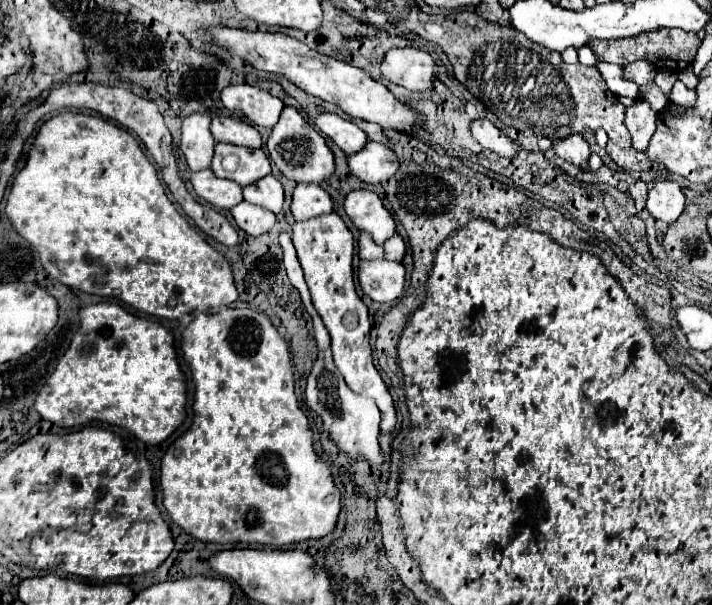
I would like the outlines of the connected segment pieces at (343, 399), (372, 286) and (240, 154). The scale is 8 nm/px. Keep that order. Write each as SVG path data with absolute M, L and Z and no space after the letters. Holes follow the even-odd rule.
M282 233L280 235L280 245L284 249L284 267L288 271L288 279L300 291L302 303L304 303L306 311L310 313L312 321L314 321L314 339L318 343L318 359L316 359L316 363L312 367L312 373L308 377L308 385L306 385L306 405L314 413L318 413L322 417L324 431L330 433L330 439L336 443L336 447L342 453L346 453L352 459L364 459L372 467L380 467L384 463L384 455L382 455L380 443L378 443L378 429L380 429L382 413L380 413L380 409L376 407L376 403L372 399L360 397L360 395L352 393L348 389L348 385L344 383L342 375L338 373L338 369L334 367L332 351L330 351L330 335L328 335L328 331L326 331L320 315L312 307L310 293L308 293L308 287L306 287L306 281L304 281L304 273L302 273L296 249L292 245L292 237L288 233Z
M362 261L358 269L362 291L378 303L396 301L404 295L406 269L394 261Z
M218 143L212 159L212 171L222 179L232 179L242 187L246 187L270 175L272 167L268 155L262 149L254 151L248 147ZM234 177L246 177L246 185L244 179L234 179Z

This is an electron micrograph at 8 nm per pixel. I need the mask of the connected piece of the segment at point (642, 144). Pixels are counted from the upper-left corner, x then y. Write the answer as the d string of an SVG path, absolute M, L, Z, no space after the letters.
M636 101L634 107L626 109L624 125L630 131L634 149L644 151L648 147L648 141L656 129L656 119L658 119L658 113L646 101Z

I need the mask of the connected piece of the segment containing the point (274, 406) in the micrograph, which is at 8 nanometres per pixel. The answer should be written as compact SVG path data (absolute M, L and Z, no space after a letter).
M228 307L218 313L198 313L198 317L192 323L188 323L188 327L182 333L182 353L184 353L184 361L192 371L192 381L194 381L194 405L192 405L194 421L190 429L182 433L160 459L160 485L164 495L164 507L170 513L170 519L178 523L192 537L206 543L260 543L266 547L282 547L306 539L318 539L330 533L340 513L340 491L334 485L332 471L314 453L308 417L300 409L294 393L294 373L290 365L288 345L274 329L274 325L268 321L268 317L248 307L244 309Z

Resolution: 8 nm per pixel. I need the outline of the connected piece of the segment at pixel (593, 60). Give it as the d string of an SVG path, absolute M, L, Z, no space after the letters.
M584 45L584 47L580 47L578 49L578 59L580 59L580 63L584 63L584 65L598 65L598 63L602 63L602 59L592 51L592 47L588 47L588 45Z

